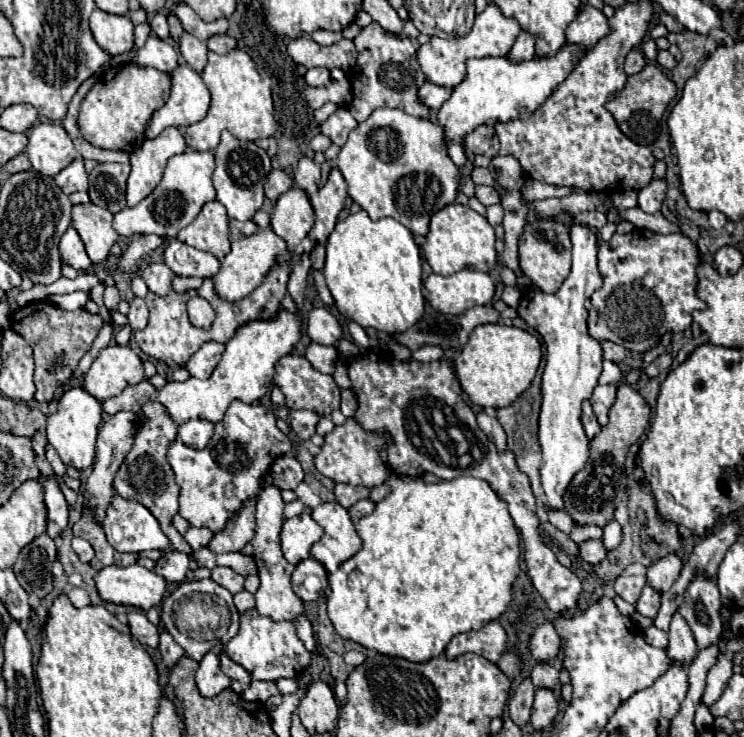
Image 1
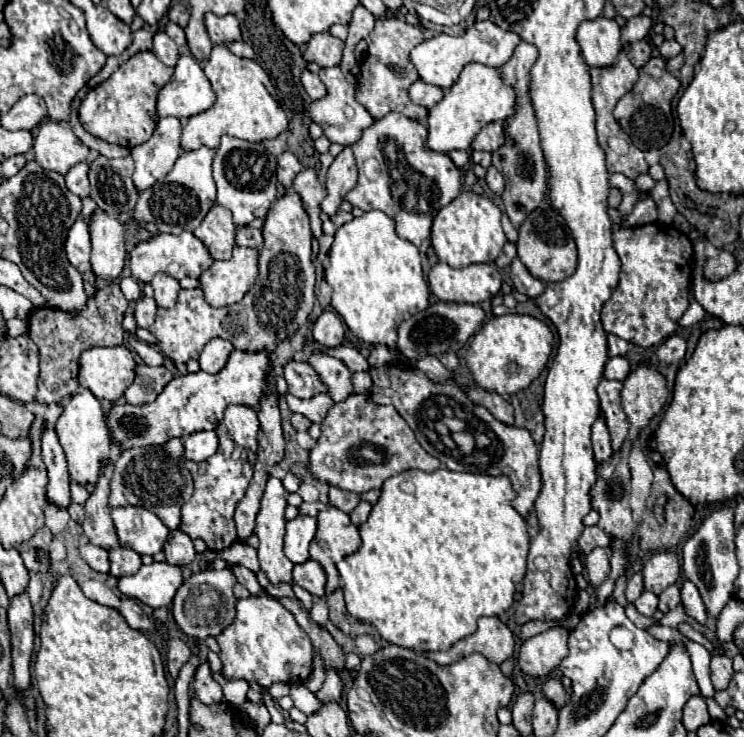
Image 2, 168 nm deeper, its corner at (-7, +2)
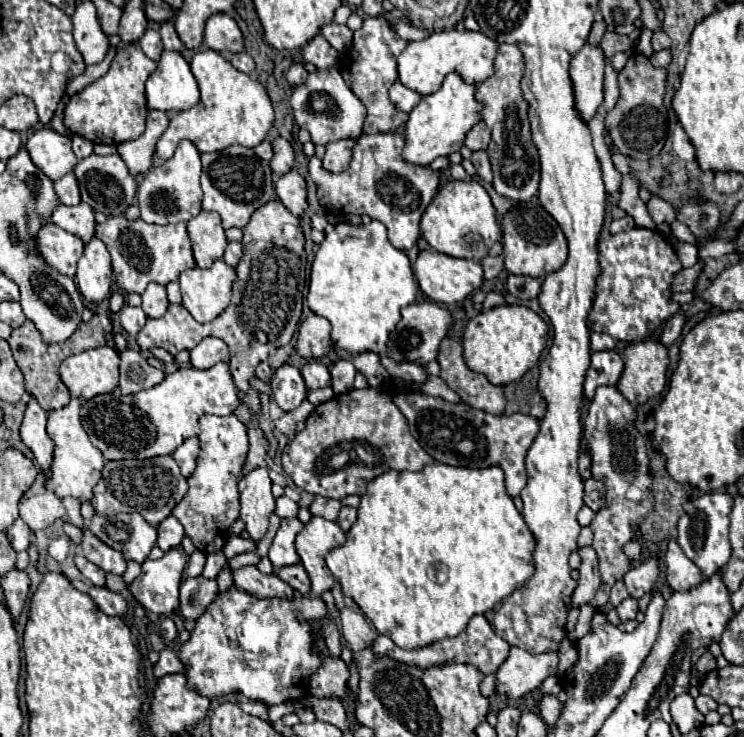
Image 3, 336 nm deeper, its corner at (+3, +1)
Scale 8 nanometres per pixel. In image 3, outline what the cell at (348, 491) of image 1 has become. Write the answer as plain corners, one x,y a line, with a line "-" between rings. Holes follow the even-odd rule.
317,495
309,507
311,515
319,515
323,519
329,519
329,521
335,521
337,515
339,515
339,509
341,509
341,503
335,501
335,499
325,499
321,495

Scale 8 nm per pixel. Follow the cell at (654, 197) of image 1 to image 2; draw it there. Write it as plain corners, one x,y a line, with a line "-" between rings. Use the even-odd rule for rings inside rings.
651,196
643,198
637,202
637,208
633,208
633,212
627,216
627,220
623,222
623,226
643,226
643,224
651,224
659,218
657,212
657,204
653,202

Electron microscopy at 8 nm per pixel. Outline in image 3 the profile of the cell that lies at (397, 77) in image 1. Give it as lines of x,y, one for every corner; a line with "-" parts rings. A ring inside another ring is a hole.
365,17
361,29
355,31
351,49
345,53
341,61
341,75
345,83
349,83
351,91
363,101
367,107
367,117
363,125
363,133
389,133
397,131
405,125
407,113
393,107
389,101
389,87
397,81
397,55
407,47
407,41
401,39
393,29
391,23
381,17

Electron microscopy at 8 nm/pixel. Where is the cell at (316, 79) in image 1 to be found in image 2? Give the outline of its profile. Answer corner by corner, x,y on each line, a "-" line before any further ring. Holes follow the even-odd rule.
333,66
333,68
321,68
319,70
319,78
321,82
327,86
327,96
311,103
309,106
310,117
321,124
325,136
331,140
331,142
337,142
337,144
343,144
343,146
351,146
355,144
363,130
369,128
373,124
373,118
369,116
369,112
355,100
355,86
347,82
347,78
343,78
343,72
339,66

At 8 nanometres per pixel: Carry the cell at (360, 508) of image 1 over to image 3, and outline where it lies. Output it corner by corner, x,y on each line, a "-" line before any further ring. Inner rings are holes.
343,507
343,509
339,511
337,523
339,523
339,527
341,527
343,531
349,531
351,525
355,523
355,519
357,519
357,509
353,509
353,507

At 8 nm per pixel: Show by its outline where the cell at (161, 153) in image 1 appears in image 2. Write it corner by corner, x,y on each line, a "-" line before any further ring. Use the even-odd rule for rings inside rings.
159,118
153,136
145,144
131,148
131,158
135,160
133,182
139,192
151,188
171,172
181,154
181,130
177,118

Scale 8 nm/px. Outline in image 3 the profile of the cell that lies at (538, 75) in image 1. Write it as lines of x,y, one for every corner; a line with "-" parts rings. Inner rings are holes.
449,73
441,85
439,91
427,95
421,99
417,107
409,113
409,119
405,123
405,147
401,157
407,163
413,165
431,165
441,155
455,153
463,147
467,131
481,121
481,103
475,99
477,85
467,85
457,73

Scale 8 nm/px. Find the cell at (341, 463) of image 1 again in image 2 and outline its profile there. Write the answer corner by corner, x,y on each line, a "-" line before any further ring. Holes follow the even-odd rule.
351,394
345,402
335,404
321,424
321,438
309,454
309,472
349,492
363,494
381,488
383,482
409,468
435,472
441,462
429,456
415,440
413,430
393,406
379,406
369,394

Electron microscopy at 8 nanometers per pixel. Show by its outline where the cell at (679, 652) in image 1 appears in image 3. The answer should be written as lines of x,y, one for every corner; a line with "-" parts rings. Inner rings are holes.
677,539
669,541
665,563
667,563
667,583
675,591
689,591
703,581
699,567
681,551

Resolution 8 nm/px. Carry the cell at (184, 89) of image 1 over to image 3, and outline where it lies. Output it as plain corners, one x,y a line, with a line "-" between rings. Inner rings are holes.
163,51
157,69
149,75
147,107
161,111
183,111
199,103
199,87
189,63
177,51

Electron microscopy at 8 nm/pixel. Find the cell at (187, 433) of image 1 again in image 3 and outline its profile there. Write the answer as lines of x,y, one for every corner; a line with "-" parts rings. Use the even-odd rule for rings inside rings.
189,437
181,447
175,449
173,459
177,461
183,477
189,477
195,471
197,455
199,455
199,439
197,437

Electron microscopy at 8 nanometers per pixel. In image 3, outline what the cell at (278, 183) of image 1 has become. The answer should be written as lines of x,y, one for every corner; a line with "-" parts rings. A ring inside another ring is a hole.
275,137
273,139
273,159
271,159
271,169
277,173
277,175
285,175
293,169
293,163
295,163
295,155
293,155
293,147
287,139
283,137

